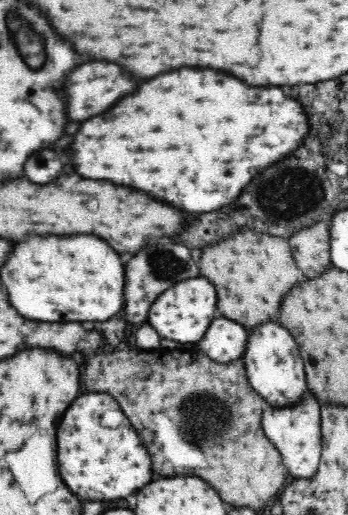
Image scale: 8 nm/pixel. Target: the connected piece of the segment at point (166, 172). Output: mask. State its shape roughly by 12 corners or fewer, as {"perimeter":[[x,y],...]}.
{"perimeter":[[212,68],[84,122],[84,178],[234,204],[308,134],[302,102]]}

